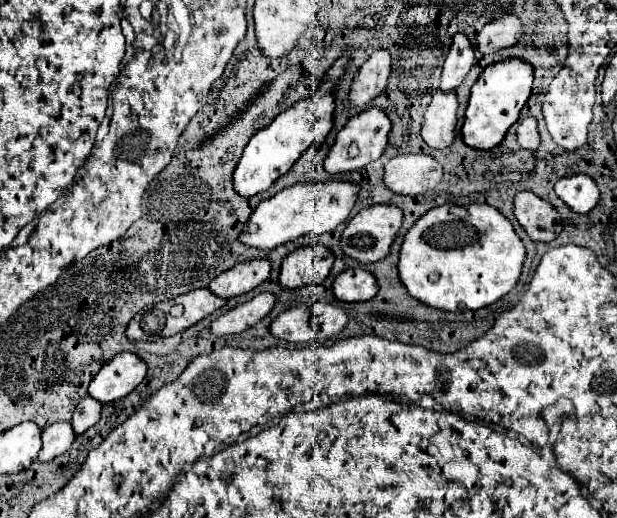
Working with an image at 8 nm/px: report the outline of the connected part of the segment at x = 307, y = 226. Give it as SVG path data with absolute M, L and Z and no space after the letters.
M327 180L327 182L303 182L289 186L281 192L277 192L273 198L259 202L259 206L253 210L249 222L245 224L245 230L241 234L241 242L253 248L271 250L279 244L285 244L289 240L295 240L299 236L307 234L323 234L335 230L349 212L353 210L359 196L359 186L355 182L343 182L343 180Z

